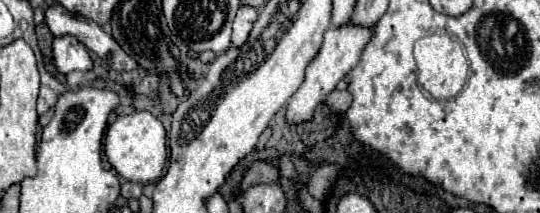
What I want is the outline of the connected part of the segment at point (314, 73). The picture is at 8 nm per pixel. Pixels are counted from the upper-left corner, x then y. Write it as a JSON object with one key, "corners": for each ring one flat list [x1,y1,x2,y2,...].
{"corners":[[343,24,343,26,331,26,325,32,323,38,323,46,319,50,319,54,315,56,315,60,307,66,305,72,305,82,299,86,299,90,291,96,289,106,287,106,287,122,305,122,311,120,315,108,325,100,325,96,329,92,335,90,337,82,359,62,359,54,363,54,367,42,371,40,373,28,367,26,351,26,351,24]]}

